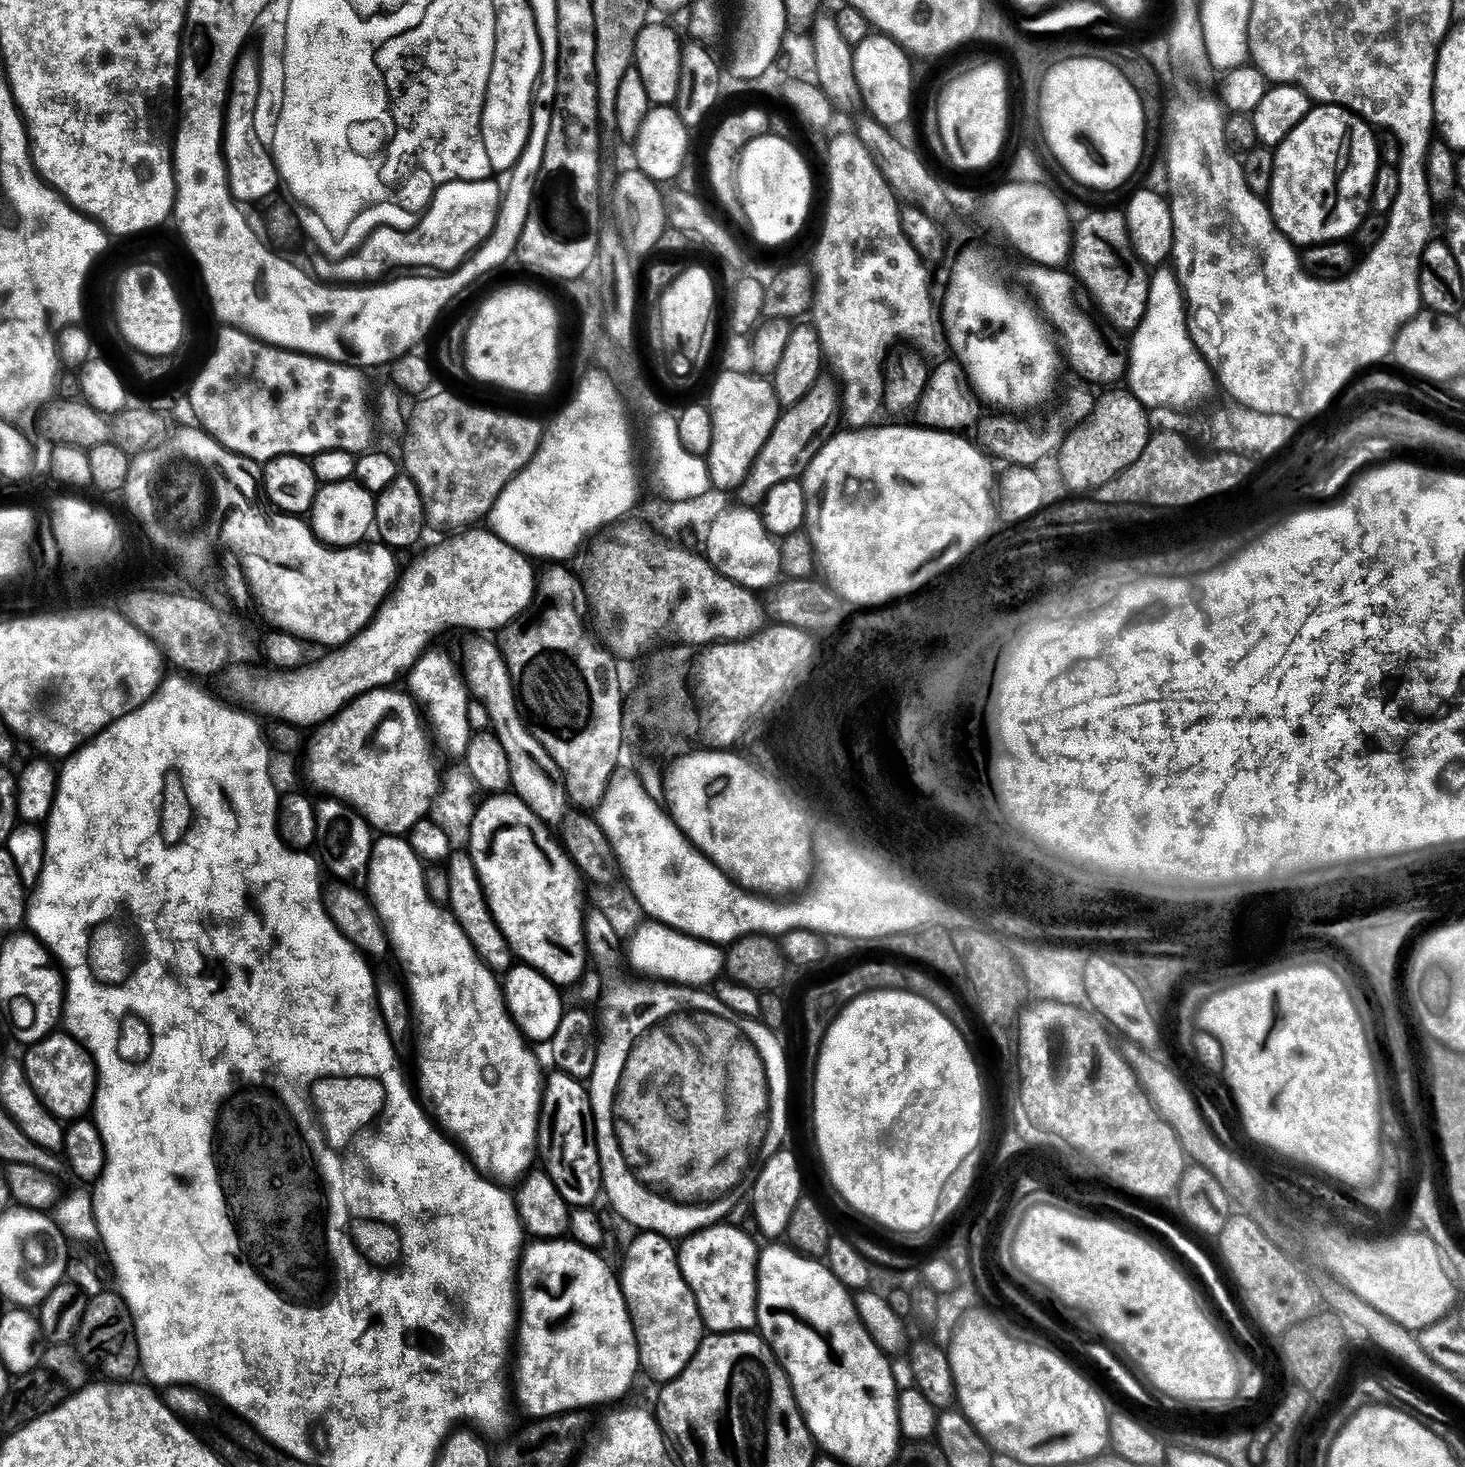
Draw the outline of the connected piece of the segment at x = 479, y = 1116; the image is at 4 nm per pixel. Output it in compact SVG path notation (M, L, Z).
M384 834L373 843L366 887L372 907L387 931L391 951L400 959L408 975L406 992L411 1007L415 1015L417 1012L424 1019L424 1028L428 1031L428 1037L420 1048L419 1091L428 1095L438 1124L440 1119L439 1127L467 1153L481 1173L496 1182L516 1182L535 1165L532 1163L536 1156L538 1160L546 1072L540 1069L535 1054L527 1048L529 1045L524 1033L516 1027L508 1012L508 1003L504 1001L504 990L497 973L481 960L451 911L444 909L443 912L432 901L424 868L425 861L420 859L404 836Z

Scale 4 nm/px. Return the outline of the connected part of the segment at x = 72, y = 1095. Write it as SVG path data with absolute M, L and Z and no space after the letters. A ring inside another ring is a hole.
M53 1034L31 1045L22 1058L23 1075L36 1091L35 1099L61 1122L75 1122L93 1111L96 1099L96 1063L83 1044L73 1036Z

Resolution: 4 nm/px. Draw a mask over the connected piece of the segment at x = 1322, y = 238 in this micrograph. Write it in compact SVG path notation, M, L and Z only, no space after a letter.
M1322 104L1313 107L1275 149L1272 186L1266 200L1272 209L1272 221L1277 230L1293 245L1340 242L1360 228L1356 216L1352 216L1348 208L1344 208L1344 212L1332 212L1332 208L1336 208L1336 172L1340 172L1336 164L1344 164L1344 156L1352 156L1352 160L1382 160L1382 150L1376 145L1375 134L1373 125L1361 116L1355 116L1337 104Z

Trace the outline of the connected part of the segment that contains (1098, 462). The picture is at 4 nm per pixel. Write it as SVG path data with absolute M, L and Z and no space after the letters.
M1110 390L1107 392L1110 392L1106 395L1104 395L1102 398L1101 396L1097 399L1097 402L1094 405L1093 411L1088 416L1087 420L1077 427L1077 430L1070 434L1063 445L1058 449L1056 454L1056 459L1058 458L1058 472L1063 480L1063 482L1072 490L1076 490L1078 494L1084 494L1087 492L1084 492L1086 490L1089 490L1089 492L1095 491L1096 489L1100 488L1102 485L1106 485L1110 483L1114 478L1118 476L1120 473L1124 473L1126 469L1128 469L1130 466L1134 464L1138 460L1138 458L1141 457L1142 451L1146 448L1148 445L1149 440L1151 440L1152 437L1152 430L1150 430L1150 422L1148 420L1148 416L1150 416L1149 411L1146 407L1141 403L1139 399L1135 395L1131 393L1131 391L1123 390L1124 392L1112 392L1116 390Z

